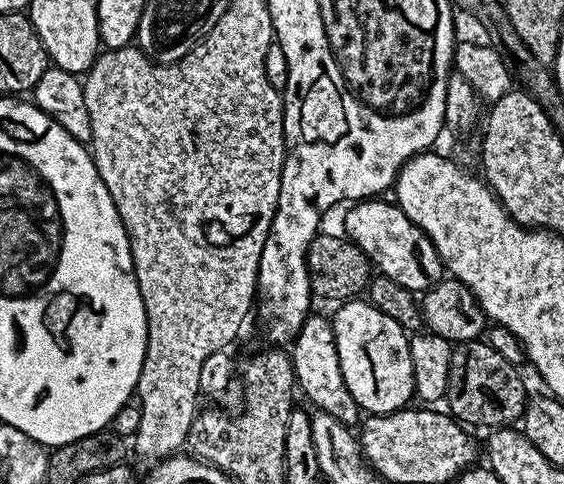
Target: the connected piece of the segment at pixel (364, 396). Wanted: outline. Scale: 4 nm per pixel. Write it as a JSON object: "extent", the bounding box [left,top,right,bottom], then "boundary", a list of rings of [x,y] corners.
{"extent":[331,299,414,415],"boundary":[[[348,299],[339,306],[336,314],[331,314],[332,334],[338,347],[338,363],[342,367],[342,379],[360,404],[361,410],[368,415],[394,413],[409,404],[414,397],[414,371],[410,359],[409,334],[390,315],[382,315],[364,299]]]}

